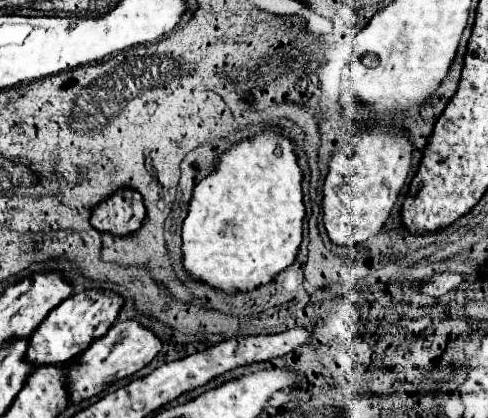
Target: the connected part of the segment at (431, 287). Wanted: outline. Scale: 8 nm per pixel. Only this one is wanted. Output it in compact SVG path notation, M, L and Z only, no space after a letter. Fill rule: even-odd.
M443 272L443 274L435 274L427 284L423 284L421 292L425 296L433 296L433 298L441 298L447 292L451 292L453 288L457 288L463 282L461 274L455 272Z

